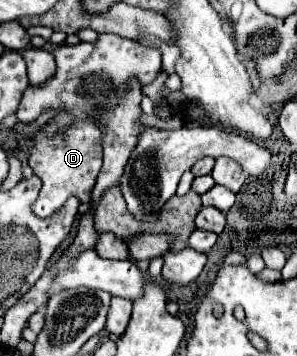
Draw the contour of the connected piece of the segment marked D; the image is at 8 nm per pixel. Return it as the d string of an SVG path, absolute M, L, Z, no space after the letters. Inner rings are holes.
M102 34L94 44L80 42L78 46L58 46L52 54L56 60L54 76L40 86L28 86L22 96L20 110L16 112L16 118L22 124L34 122L48 108L70 112L75 119L72 126L64 134L55 136L54 140L48 140L48 137L18 139L18 148L28 152L28 164L42 180L40 196L32 206L32 212L38 218L52 216L70 196L78 196L80 202L92 202L96 176L102 168L102 130L96 119L99 114L96 110L100 110L104 104L106 108L118 104L126 92L124 82L128 78L136 76L140 84L150 84L152 78L156 78L160 72L160 52L156 48L144 48L134 40L114 34ZM100 92L106 96L106 100L100 98Z

